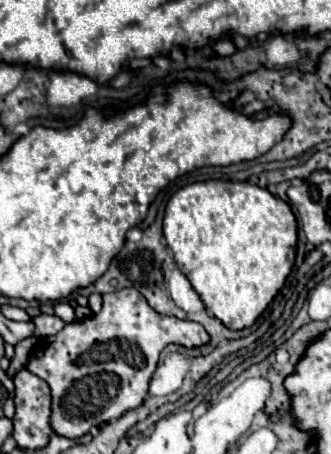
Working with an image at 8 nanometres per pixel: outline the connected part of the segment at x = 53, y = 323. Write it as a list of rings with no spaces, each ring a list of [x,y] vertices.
[[[50,314],[36,316],[34,324],[36,324],[36,332],[34,332],[36,338],[52,336],[52,334],[56,334],[56,332],[60,332],[64,328],[64,322],[58,316],[50,316]]]

